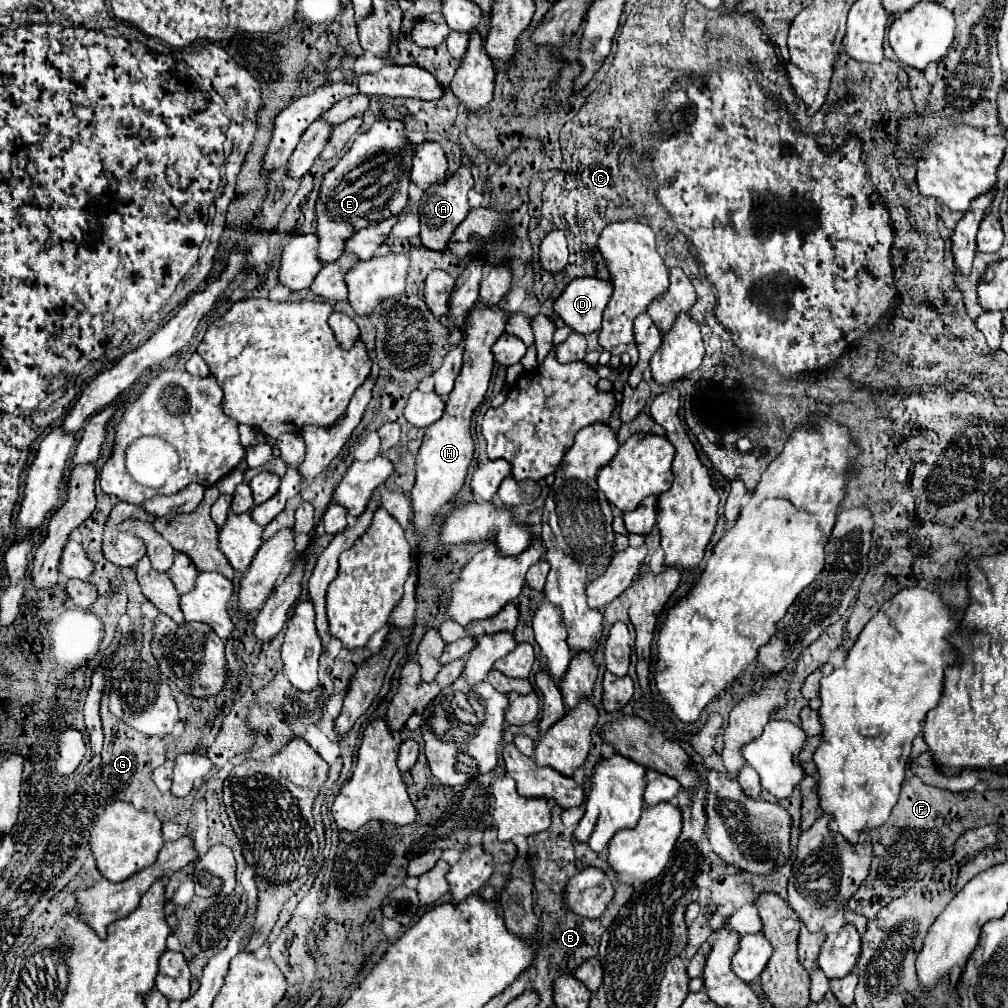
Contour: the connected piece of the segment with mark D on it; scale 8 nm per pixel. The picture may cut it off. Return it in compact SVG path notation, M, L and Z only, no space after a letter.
M595 276L575 278L555 300L555 312L575 332L591 334L601 328L601 316L611 294L611 282L599 280Z

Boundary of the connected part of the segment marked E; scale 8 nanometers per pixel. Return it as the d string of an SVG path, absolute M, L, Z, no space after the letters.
M379 120L369 128L369 132L359 134L339 164L325 174L321 200L315 208L319 224L319 258L325 264L335 262L341 256L345 242L355 232L403 212L407 204L413 152L415 148L407 138L405 124L401 120Z

